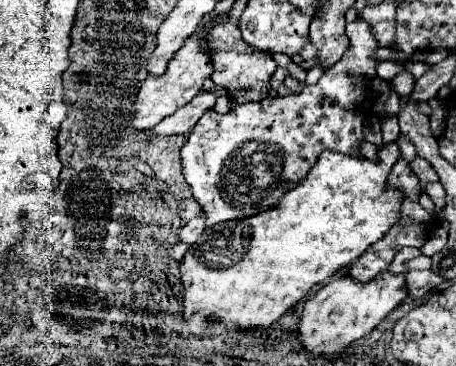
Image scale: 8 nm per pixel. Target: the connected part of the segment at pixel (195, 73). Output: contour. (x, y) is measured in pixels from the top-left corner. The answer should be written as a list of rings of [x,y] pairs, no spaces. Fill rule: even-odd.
[[[191,36],[189,40],[185,40],[181,50],[177,50],[177,54],[169,60],[167,72],[159,80],[157,78],[149,78],[149,76],[145,78],[145,82],[141,84],[141,88],[139,88],[137,96],[135,96],[133,120],[129,122],[129,126],[133,130],[137,130],[137,132],[153,128],[165,116],[173,114],[177,108],[181,108],[187,102],[191,102],[191,98],[199,94],[203,80],[209,78],[211,72],[213,72],[213,66],[209,66],[209,46],[207,46],[207,40],[203,40],[203,48],[199,48],[199,38]]]

